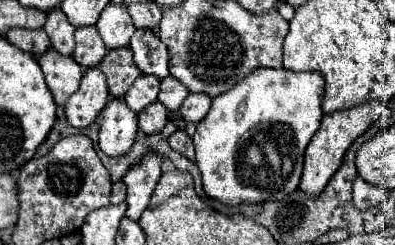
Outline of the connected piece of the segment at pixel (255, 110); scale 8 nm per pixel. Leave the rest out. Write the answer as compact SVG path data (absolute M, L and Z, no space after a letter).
M255 68L245 80L241 80L241 84L235 84L229 92L213 98L211 110L201 122L197 122L197 132L193 134L195 162L201 170L205 194L223 204L253 204L261 200L279 200L297 190L303 174L305 148L323 118L321 96L323 76L319 72Z

